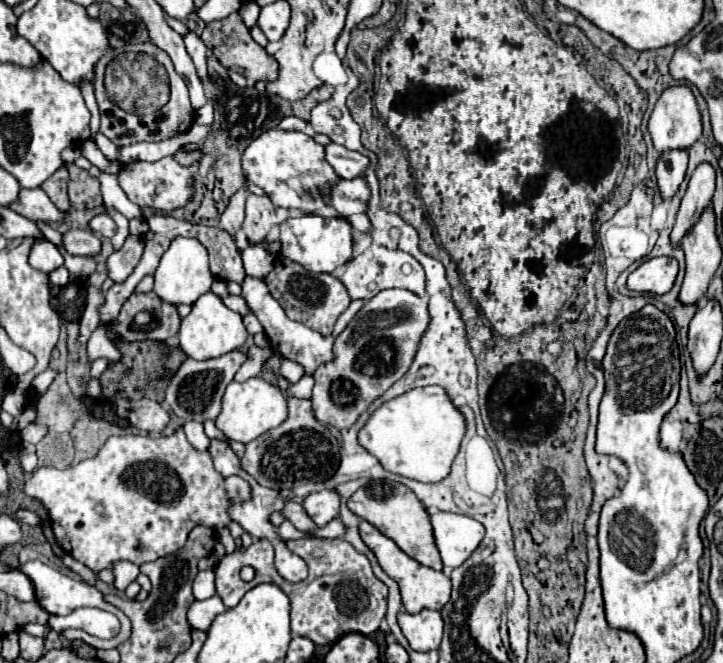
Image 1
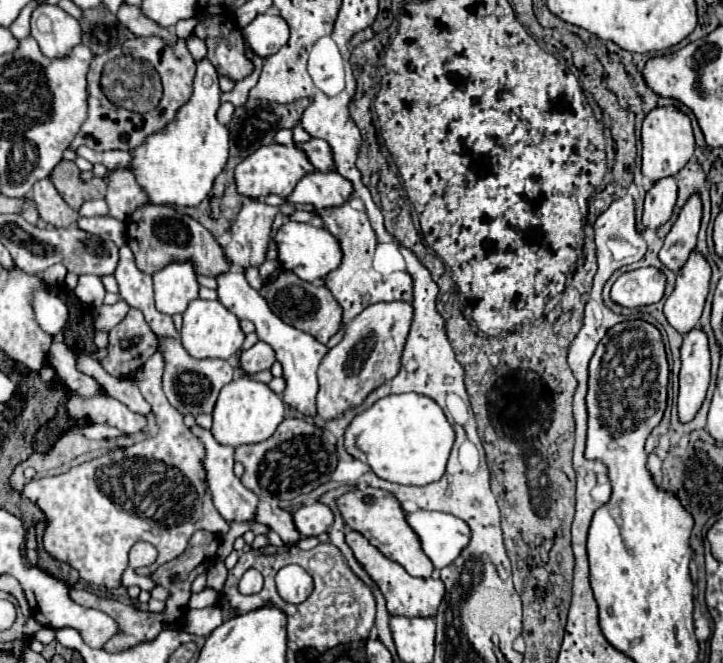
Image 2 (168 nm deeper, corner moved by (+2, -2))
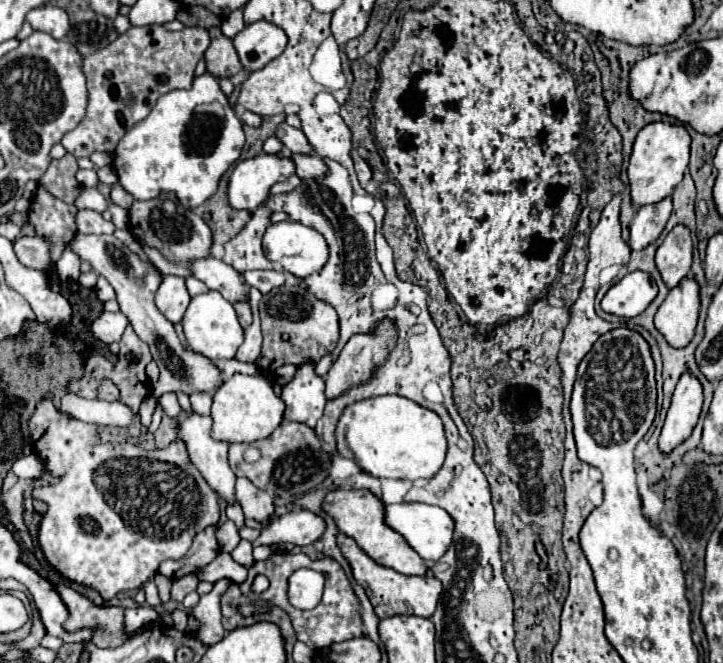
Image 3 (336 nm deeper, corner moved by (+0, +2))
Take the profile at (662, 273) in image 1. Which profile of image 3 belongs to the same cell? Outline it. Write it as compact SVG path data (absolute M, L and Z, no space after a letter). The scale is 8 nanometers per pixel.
M632 271L608 289L602 299L602 309L618 317L640 315L658 295L658 285L646 271Z

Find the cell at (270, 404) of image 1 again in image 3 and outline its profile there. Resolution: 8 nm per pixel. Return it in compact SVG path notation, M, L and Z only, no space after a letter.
M236 373L226 379L214 395L212 437L228 443L252 443L258 439L266 439L282 423L282 415L284 401L274 393L266 377L250 377Z

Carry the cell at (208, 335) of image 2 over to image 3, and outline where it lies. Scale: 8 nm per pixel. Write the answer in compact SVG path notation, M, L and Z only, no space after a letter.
M208 291L204 295L192 297L192 301L186 309L186 315L182 319L182 325L184 325L184 335L188 341L188 347L196 353L202 353L204 357L208 357L212 361L232 359L244 341L244 331L238 323L232 303L228 303L218 291Z

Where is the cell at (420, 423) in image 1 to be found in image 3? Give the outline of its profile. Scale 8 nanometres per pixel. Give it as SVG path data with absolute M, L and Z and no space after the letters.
M380 395L346 407L336 427L338 451L354 459L366 473L388 479L432 479L446 457L446 433L442 419L400 395Z

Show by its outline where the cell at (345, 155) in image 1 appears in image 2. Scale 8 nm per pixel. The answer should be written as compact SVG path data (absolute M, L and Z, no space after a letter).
M310 139L306 143L294 143L294 145L302 153L306 153L306 157L314 165L314 169L318 169L318 171L330 171L334 167L332 151L330 151L326 141L322 141L322 139Z

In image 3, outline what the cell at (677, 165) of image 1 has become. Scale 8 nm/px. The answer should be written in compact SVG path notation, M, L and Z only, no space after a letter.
M666 197L660 203L640 207L630 225L628 243L632 251L644 249L646 245L654 243L660 237L662 229L666 227L666 221L670 219L670 215L672 215L672 197Z

